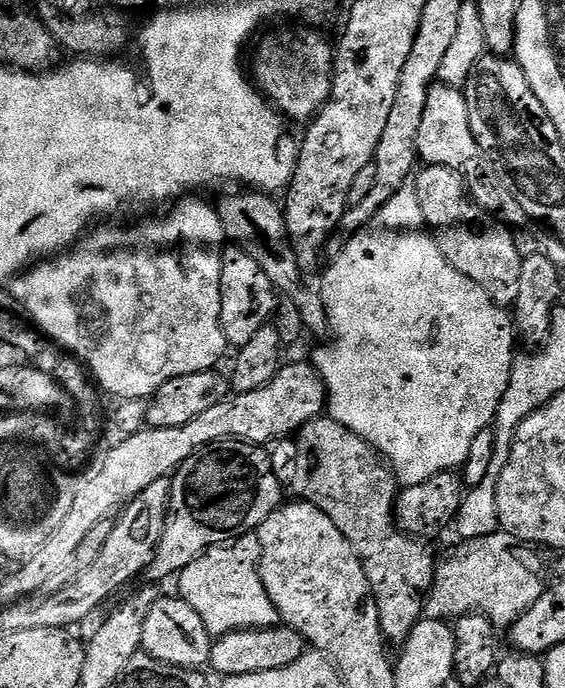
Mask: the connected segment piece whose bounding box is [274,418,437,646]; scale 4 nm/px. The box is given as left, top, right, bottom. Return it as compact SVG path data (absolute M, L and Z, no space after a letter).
M317 418L309 422L306 427L301 428L299 432L295 433L294 439L284 449L281 450L277 456L274 456L274 467L276 469L276 477L280 479L281 485L289 493L292 492L297 501L313 504L318 510L322 510L322 514L326 514L326 518L330 518L330 522L334 522L334 526L338 526L338 530L342 530L342 534L350 542L350 546L356 551L356 557L362 562L362 570L366 574L366 578L370 582L370 590L372 597L376 599L378 606L378 614L380 615L380 629L384 632L385 641L392 646L403 645L404 640L410 634L410 630L414 630L414 626L424 616L424 602L425 597L422 595L427 593L428 589L432 587L432 579L436 573L437 557L432 556L432 552L427 543L423 540L418 540L414 536L407 536L405 532L400 531L396 526L396 517L394 509L396 507L396 497L398 495L398 481L391 468L378 455L376 449L372 448L362 438L358 438L358 434L354 434L350 430L346 430L346 426L342 426L336 420L331 418Z

